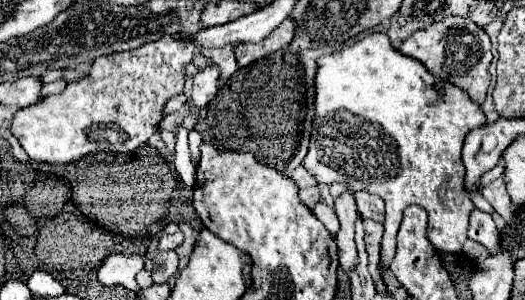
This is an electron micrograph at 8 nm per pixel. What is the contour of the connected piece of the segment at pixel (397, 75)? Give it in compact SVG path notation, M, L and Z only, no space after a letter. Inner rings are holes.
M373 31L369 35L365 35L363 39L359 39L357 43L345 47L343 51L337 51L337 53L329 53L329 55L323 55L317 59L317 73L315 73L315 117L313 117L313 131L311 131L311 141L309 141L309 155L307 155L307 169L311 169L311 173L317 177L317 179L335 179L339 181L335 169L343 169L343 183L349 187L349 191L369 191L369 193L375 193L379 197L383 197L385 201L385 233L383 233L383 239L381 239L381 267L387 271L393 257L395 257L395 243L397 243L397 229L399 229L399 223L401 223L401 215L403 215L403 209L409 207L411 203L413 205L419 205L427 211L429 215L429 227L427 227L427 233L429 233L429 241L433 243L433 247L437 251L443 251L443 253L459 253L465 239L467 239L467 219L469 219L469 213L475 209L471 199L469 199L469 193L463 185L463 179L465 179L465 167L463 167L463 161L461 161L461 145L463 145L463 139L465 135L475 129L475 127L481 127L485 125L485 115L481 111L481 107L477 103L473 103L459 87L453 87L449 81L443 81L443 79L437 79L435 75L431 75L425 65L413 57L407 57L403 53L399 53L397 49L391 47L391 41L385 33L379 33L379 31Z

